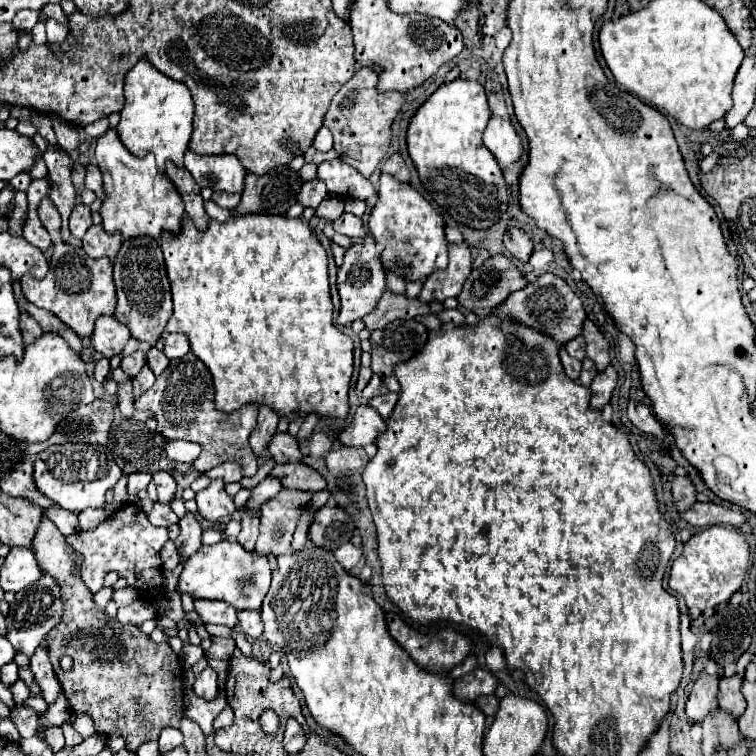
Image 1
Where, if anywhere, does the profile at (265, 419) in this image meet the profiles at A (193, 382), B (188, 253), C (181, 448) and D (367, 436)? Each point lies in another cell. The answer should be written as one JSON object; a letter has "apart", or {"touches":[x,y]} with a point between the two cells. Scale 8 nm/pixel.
{"A":{"touches":[251,433]},"B":{"touches":[272,409]},"C":"apart","D":"apart"}

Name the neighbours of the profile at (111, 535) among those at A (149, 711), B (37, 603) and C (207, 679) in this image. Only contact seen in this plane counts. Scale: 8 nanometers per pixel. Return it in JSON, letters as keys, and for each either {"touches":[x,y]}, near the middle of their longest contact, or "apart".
{"A":{"touches":[79,565]},"B":"apart","C":"apart"}

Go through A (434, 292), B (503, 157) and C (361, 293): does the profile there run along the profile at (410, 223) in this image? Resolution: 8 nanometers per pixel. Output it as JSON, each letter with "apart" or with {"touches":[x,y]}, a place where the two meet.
{"A":{"touches":[440,268]},"B":"apart","C":{"touches":[380,254]}}

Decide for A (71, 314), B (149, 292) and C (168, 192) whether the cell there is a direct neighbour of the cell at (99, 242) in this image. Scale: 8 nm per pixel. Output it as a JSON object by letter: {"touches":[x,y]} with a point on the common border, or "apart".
{"A":{"touches":[93,257]},"B":{"touches":[118,250]},"C":{"touches":[112,231]}}

